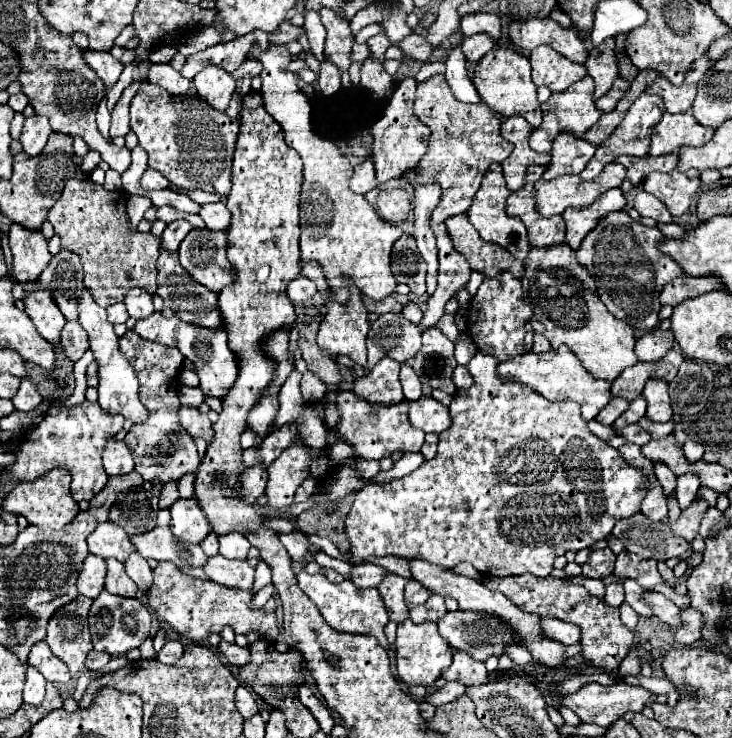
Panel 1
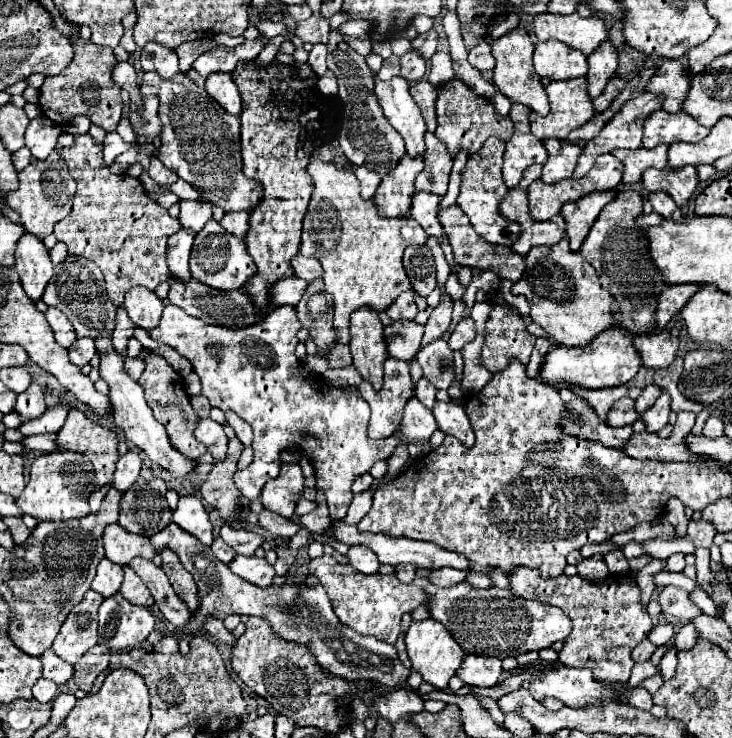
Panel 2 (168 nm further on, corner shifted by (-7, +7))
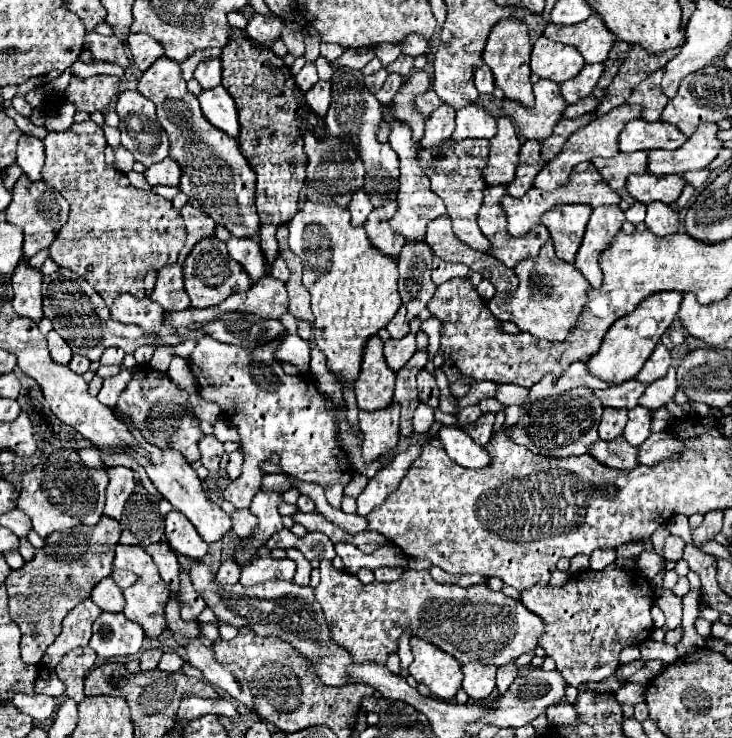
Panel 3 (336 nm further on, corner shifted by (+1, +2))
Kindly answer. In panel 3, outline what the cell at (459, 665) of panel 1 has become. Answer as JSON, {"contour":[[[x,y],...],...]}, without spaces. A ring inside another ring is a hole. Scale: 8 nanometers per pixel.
{"contour":[[[469,663],[463,665],[463,689],[471,699],[485,699],[491,695],[495,687],[495,675],[497,667],[483,665],[483,663]]]}

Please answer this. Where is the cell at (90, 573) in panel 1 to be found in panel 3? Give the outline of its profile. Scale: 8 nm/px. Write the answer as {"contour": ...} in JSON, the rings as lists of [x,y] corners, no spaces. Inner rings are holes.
{"contour":[[[103,577],[93,589],[91,589],[91,599],[103,609],[103,611],[111,611],[111,613],[119,613],[123,611],[125,599],[121,589],[117,587],[117,583],[111,577]]]}

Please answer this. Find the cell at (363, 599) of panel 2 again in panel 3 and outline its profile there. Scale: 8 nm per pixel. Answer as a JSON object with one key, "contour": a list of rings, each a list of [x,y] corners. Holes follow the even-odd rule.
{"contour":[[[325,559],[321,561],[319,571],[321,571],[321,581],[315,587],[315,597],[323,607],[333,639],[337,639],[341,647],[347,647],[347,651],[353,653],[353,659],[357,661],[385,663],[387,655],[397,651],[399,635],[403,633],[405,627],[409,627],[421,639],[427,639],[429,643],[443,649],[445,653],[453,655],[461,665],[479,661],[479,663],[493,663],[501,667],[523,653],[531,653],[537,647],[539,637],[545,633],[545,623],[539,619],[539,615],[531,613],[521,601],[509,599],[503,593],[495,593],[485,585],[473,585],[473,587],[441,585],[433,581],[429,571],[413,571],[413,569],[407,569],[403,577],[393,583],[373,581],[369,585],[363,585],[355,575],[333,569],[333,565]]]}

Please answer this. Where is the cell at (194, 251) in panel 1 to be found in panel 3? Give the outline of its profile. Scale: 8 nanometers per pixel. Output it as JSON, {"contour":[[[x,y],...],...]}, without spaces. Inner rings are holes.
{"contour":[[[205,237],[201,239],[201,243],[197,243],[197,247],[193,247],[193,251],[187,255],[183,263],[183,279],[185,279],[185,291],[189,293],[193,307],[219,305],[231,293],[245,291],[253,283],[247,271],[241,267],[241,263],[229,259],[225,243],[221,243],[221,239],[217,237]]]}

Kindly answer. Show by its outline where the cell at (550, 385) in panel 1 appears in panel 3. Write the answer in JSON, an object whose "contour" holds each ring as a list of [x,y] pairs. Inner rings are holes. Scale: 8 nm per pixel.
{"contour":[[[673,291],[655,293],[649,299],[641,301],[637,305],[637,309],[629,317],[621,317],[617,323],[613,323],[613,327],[609,327],[609,331],[607,331],[607,335],[605,335],[605,339],[603,339],[599,351],[597,351],[597,355],[591,355],[587,359],[587,363],[585,363],[589,373],[599,377],[607,385],[619,385],[623,381],[633,379],[641,371],[645,361],[649,359],[649,355],[655,349],[655,345],[659,343],[661,335],[673,323],[681,301],[683,301],[683,295],[681,293],[673,293]]]}

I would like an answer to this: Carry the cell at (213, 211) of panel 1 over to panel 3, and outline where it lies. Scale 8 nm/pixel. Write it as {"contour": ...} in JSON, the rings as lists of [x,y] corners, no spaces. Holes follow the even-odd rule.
{"contour":[[[231,235],[229,241],[227,241],[227,249],[229,249],[229,255],[239,261],[245,271],[249,273],[249,277],[253,281],[257,281],[259,277],[265,275],[265,261],[263,261],[263,255],[261,255],[261,249],[257,247],[257,239],[253,237],[235,237]]]}

